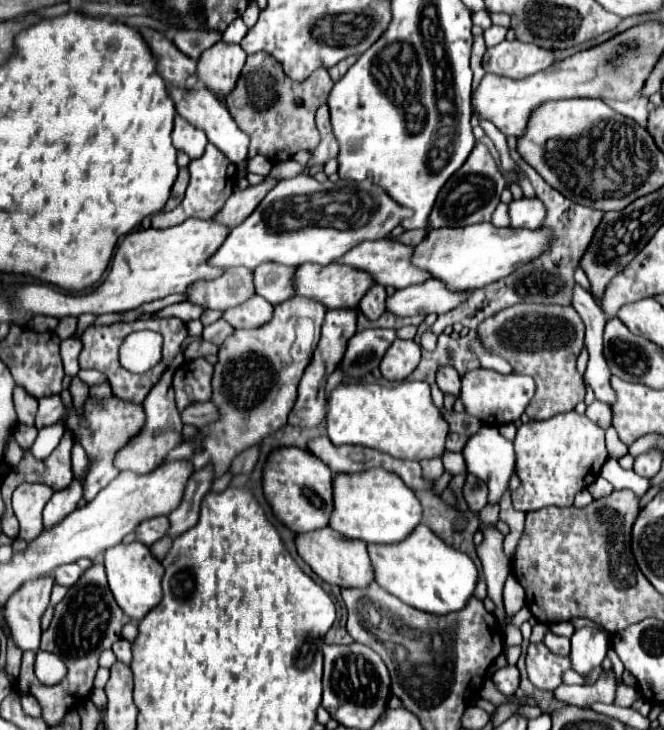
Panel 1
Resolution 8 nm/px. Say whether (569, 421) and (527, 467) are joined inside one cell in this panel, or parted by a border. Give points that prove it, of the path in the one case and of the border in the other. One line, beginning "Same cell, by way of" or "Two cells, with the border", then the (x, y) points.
Same cell, by way of (548, 445)

